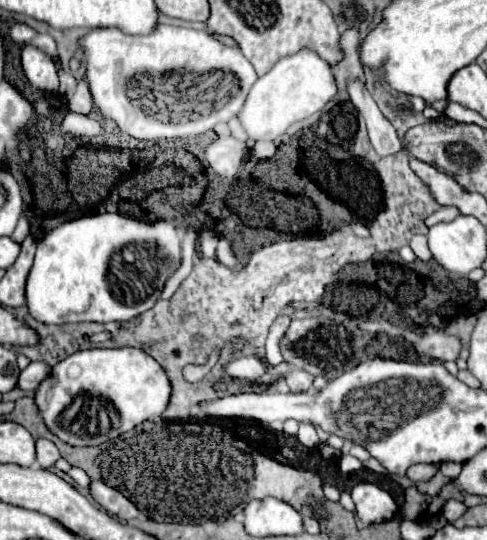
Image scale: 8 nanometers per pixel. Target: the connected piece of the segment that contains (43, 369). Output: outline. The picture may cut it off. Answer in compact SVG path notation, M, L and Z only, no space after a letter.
M35 361L35 363L29 363L27 369L21 371L19 375L19 383L17 383L17 389L23 389L23 391L35 391L39 387L39 383L49 377L51 373L51 367L45 363L45 361Z

